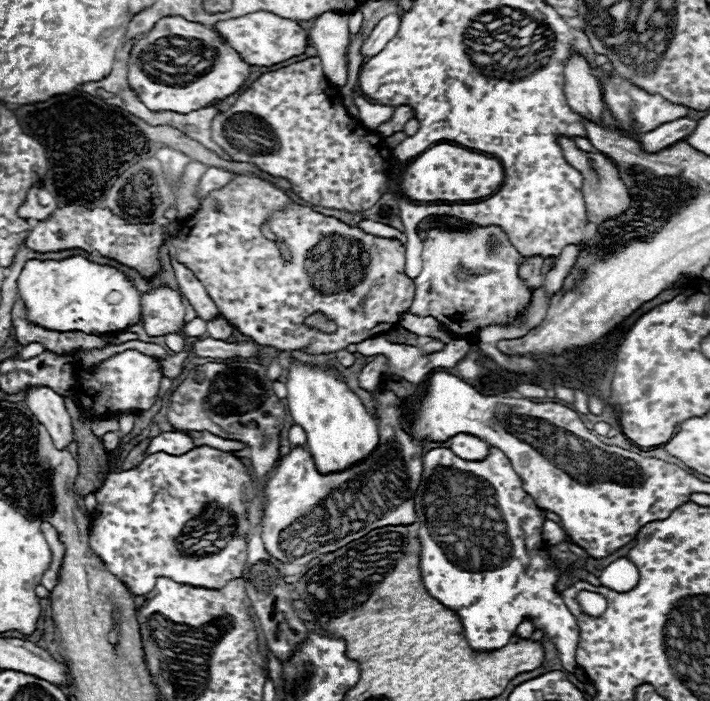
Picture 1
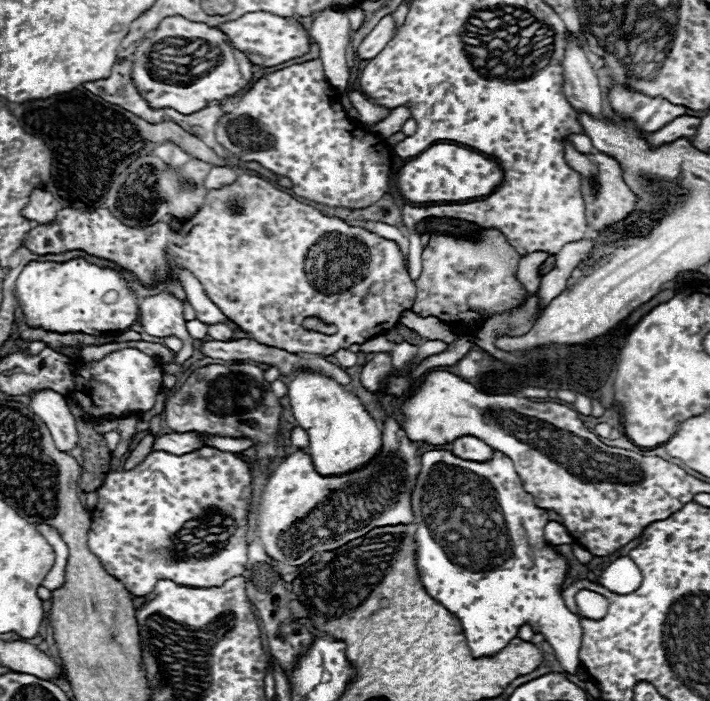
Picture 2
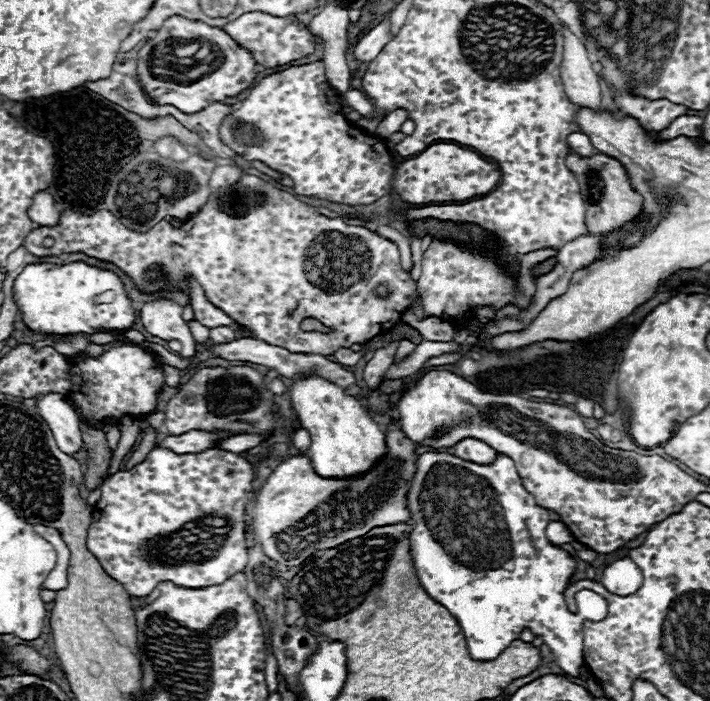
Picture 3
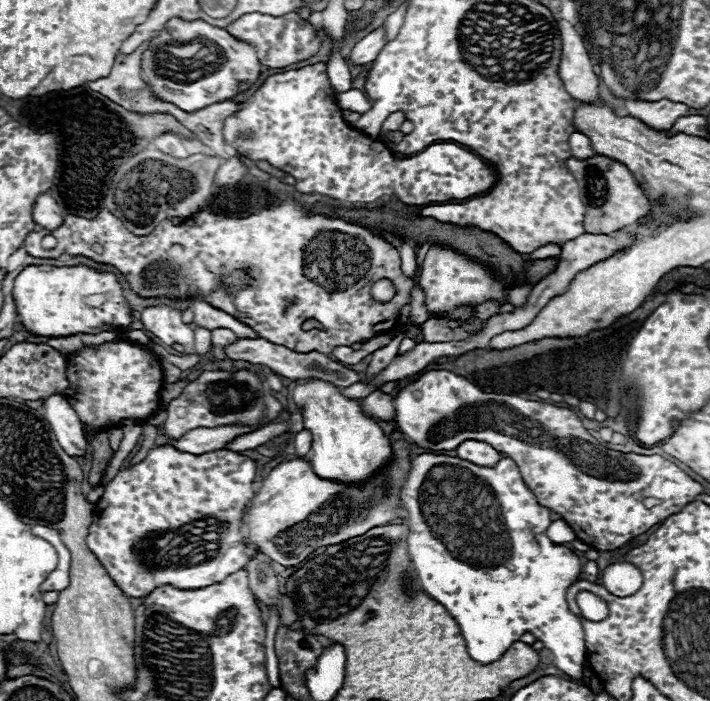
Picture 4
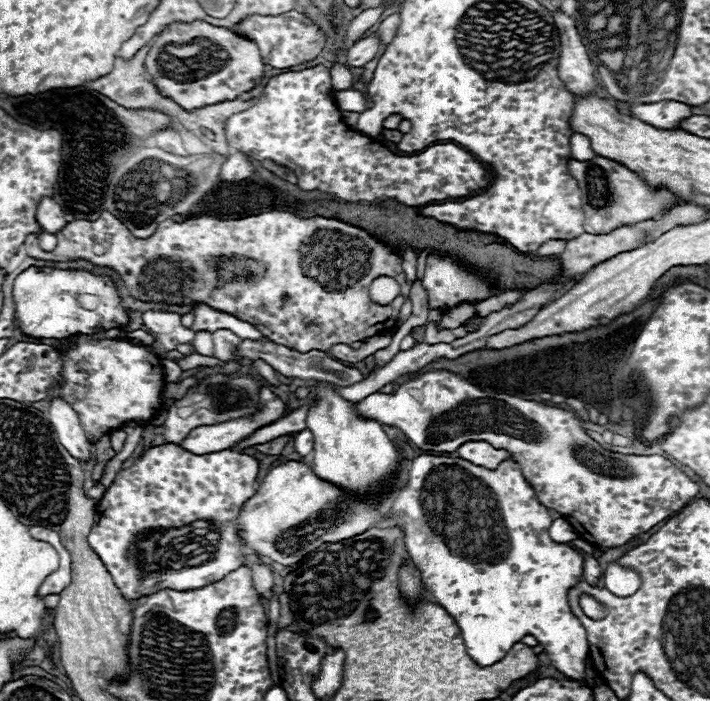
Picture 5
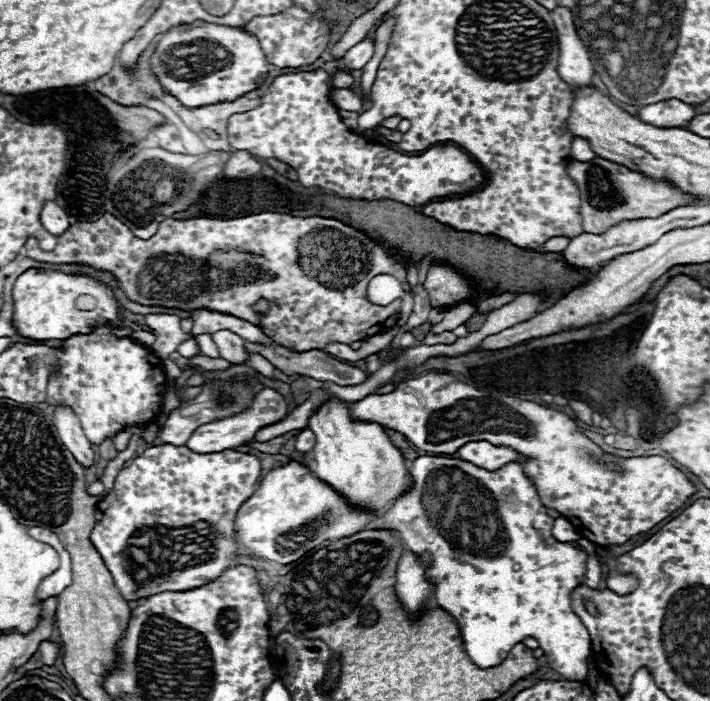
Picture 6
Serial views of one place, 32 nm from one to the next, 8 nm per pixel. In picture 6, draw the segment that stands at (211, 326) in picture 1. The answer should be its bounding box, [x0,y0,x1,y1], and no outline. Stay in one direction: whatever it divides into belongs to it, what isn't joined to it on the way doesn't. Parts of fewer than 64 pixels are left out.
[212,330,248,364]

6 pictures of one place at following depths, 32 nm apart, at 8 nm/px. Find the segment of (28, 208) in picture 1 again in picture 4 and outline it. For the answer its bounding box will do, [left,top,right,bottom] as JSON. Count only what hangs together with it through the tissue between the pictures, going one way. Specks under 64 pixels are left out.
[32,194,62,230]

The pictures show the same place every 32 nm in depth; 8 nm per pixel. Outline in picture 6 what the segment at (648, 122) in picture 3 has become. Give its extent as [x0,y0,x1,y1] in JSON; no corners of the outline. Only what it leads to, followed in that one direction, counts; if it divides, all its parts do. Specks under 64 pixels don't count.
[636,100,694,128]

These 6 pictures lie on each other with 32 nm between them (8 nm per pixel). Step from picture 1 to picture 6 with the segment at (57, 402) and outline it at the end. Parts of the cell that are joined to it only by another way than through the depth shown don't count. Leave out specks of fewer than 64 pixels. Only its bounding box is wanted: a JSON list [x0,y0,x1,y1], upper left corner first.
[54,406,94,466]

